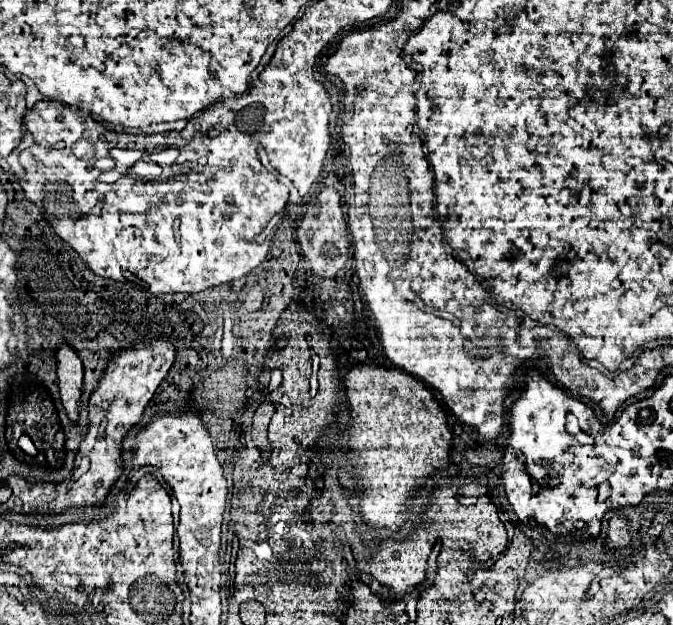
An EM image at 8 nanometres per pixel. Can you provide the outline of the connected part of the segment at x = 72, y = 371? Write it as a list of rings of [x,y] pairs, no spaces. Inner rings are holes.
[[[59,349],[57,375],[63,407],[67,411],[67,417],[75,425],[79,419],[79,399],[83,393],[83,365],[73,349]]]

